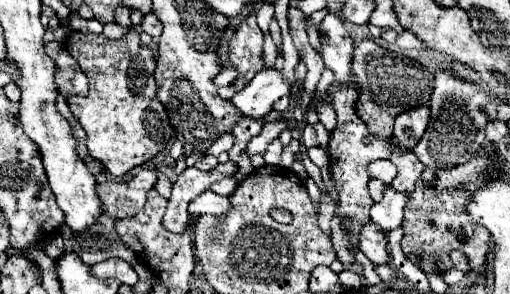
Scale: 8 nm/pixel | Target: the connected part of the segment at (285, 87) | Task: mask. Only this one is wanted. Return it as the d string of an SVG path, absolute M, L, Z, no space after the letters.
M270 67L260 71L242 91L238 91L232 97L232 103L244 117L264 119L280 97L290 95L290 89L292 85L282 75L282 71Z

